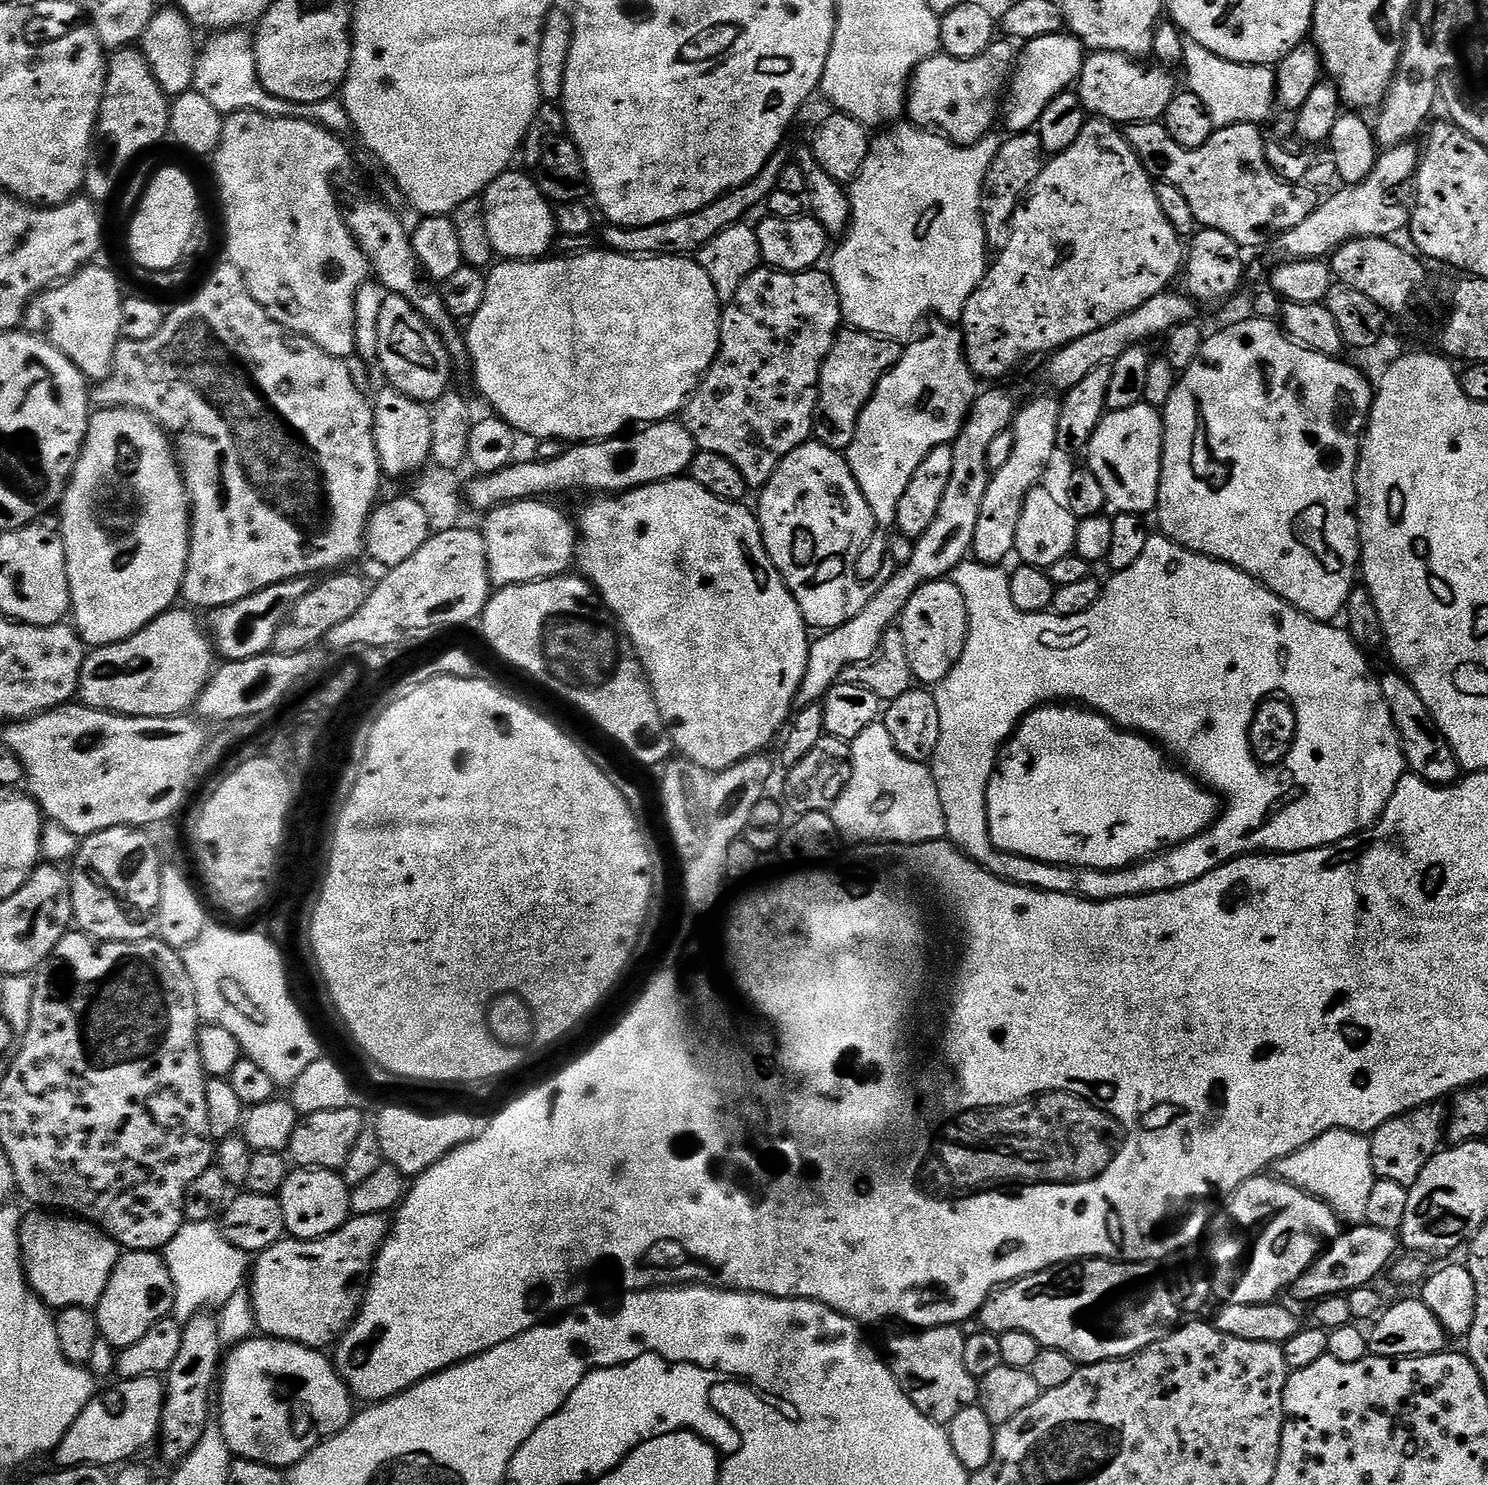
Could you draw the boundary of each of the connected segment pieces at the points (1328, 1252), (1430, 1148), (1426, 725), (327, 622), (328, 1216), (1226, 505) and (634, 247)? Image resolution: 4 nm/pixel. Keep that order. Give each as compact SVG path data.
M1366 1222L1349 1227L1321 1253L1310 1270L1292 1285L1290 1296L1296 1300L1319 1302L1328 1296L1338 1296L1369 1287L1375 1281L1372 1279L1397 1259L1396 1248L1398 1249L1398 1236L1395 1232L1372 1228Z
M1437 1102L1418 1106L1406 1114L1398 1114L1398 1118L1390 1118L1390 1122L1382 1122L1382 1126L1378 1126L1370 1134L1370 1158L1376 1179L1398 1182L1398 1186L1411 1188L1414 1182L1418 1182L1418 1174L1426 1170L1426 1162L1430 1162L1430 1158L1441 1151L1449 1119L1449 1105Z
M1389 670L1385 676L1381 675L1379 681L1382 698L1386 698L1396 733L1400 736L1405 765L1415 775L1421 776L1431 784L1447 786L1457 783L1462 776L1458 758L1454 754L1450 742L1446 742L1446 738L1436 728L1430 710L1426 710L1426 702L1422 698L1418 698L1418 690L1414 690L1414 686L1407 678L1395 670Z
M332 574L319 584L313 583L312 589L306 594L306 598L298 601L290 610L290 614L280 626L272 642L273 649L278 652L306 652L315 649L315 644L323 641L334 630L334 626L342 626L346 618L358 614L362 602L368 597L370 588L363 575L340 576L344 574Z
M301 1167L289 1171L278 1193L285 1233L298 1240L317 1240L337 1232L350 1219L349 1195L350 1189L339 1171Z
M1247 318L1248 320L1240 320L1237 324L1232 324L1229 328L1224 328L1221 332L1216 332L1207 337L1202 346L1202 350L1198 354L1198 358L1194 358L1192 365L1182 373L1179 373L1176 385L1172 388L1172 393L1168 396L1168 401L1162 404L1162 415L1164 417L1164 449L1162 450L1162 474L1160 475L1160 485L1158 486L1158 502L1156 509L1162 518L1161 533L1167 536L1174 543L1182 545L1183 548L1194 550L1203 556L1209 556L1215 560L1221 560L1227 564L1232 564L1238 570L1242 570L1246 574L1250 574L1259 584L1264 584L1274 594L1278 594L1290 606L1294 606L1302 614L1306 614L1315 620L1325 622L1335 621L1336 615L1343 613L1348 606L1348 599L1352 593L1352 589L1358 584L1358 565L1360 563L1360 519L1356 517L1356 469L1360 466L1360 450L1362 447L1362 437L1366 431L1368 422L1368 413L1372 410L1372 398L1374 395L1373 385L1368 385L1368 380L1355 368L1352 364L1347 364L1344 358L1335 356L1327 356L1321 352L1315 352L1304 347L1303 344L1296 343L1291 336L1287 335L1279 323L1271 320L1258 320L1255 318Z
M781 150L774 153L770 162L762 166L762 170L750 182L722 194L710 206L706 206L697 212L691 212L685 216L679 216L673 220L667 220L654 226L645 228L617 228L615 226L605 227L604 240L609 249L620 252L624 256L635 256L643 258L645 256L686 256L691 257L699 252L710 238L718 238L722 230L730 230L730 226L741 223L756 207L767 205L768 195L778 188L778 178L782 170L790 162L787 151Z

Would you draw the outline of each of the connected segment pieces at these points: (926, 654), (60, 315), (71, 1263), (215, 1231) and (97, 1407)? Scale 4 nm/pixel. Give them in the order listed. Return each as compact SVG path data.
M941 578L917 588L898 617L898 627L906 642L913 677L924 686L943 682L968 645L968 611L958 586L951 579Z
M85 266L75 276L45 288L29 302L24 311L23 327L39 334L66 358L78 366L78 370L89 381L99 382L112 373L116 348L122 339L122 302L120 284L108 268Z
M32 1210L20 1222L20 1263L24 1265L24 1274L28 1278L28 1287L43 1300L49 1309L90 1308L102 1298L106 1282L120 1261L122 1249L115 1240L111 1240L101 1228L89 1224L86 1220L73 1218L68 1214L53 1214L48 1210Z
M211 1220L183 1224L178 1234L174 1234L174 1238L170 1238L168 1245L162 1249L162 1255L174 1282L171 1315L180 1322L209 1310L223 1308L226 1302L230 1302L230 1298L234 1298L234 1294L242 1291L250 1276L249 1253L226 1242L219 1223Z
M157 1377L134 1378L133 1380L120 1380L116 1382L109 1392L101 1391L92 1397L91 1402L78 1414L74 1426L66 1430L62 1442L54 1449L54 1457L61 1469L82 1468L85 1466L109 1466L108 1464L123 1465L131 1461L148 1443L155 1441L159 1431L161 1406L164 1400L164 1386Z

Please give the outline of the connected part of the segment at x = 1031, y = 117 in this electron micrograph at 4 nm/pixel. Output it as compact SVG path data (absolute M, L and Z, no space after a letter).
M1068 32L1027 41L1017 53L1002 100L1002 124L1004 120L1006 132L1016 135L1035 129L1050 102L1079 80L1085 55L1084 44Z

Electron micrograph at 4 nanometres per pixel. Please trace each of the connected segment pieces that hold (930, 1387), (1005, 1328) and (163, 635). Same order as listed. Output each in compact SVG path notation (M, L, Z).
M947 1324L941 1328L905 1332L908 1332L905 1336L888 1344L890 1371L906 1398L918 1406L923 1416L930 1418L930 1422L946 1426L961 1410L973 1407L978 1400L978 1381L972 1377L970 1370L966 1370L966 1362L962 1359L966 1351L965 1329Z
M1089 1258L1047 1268L1032 1276L1023 1276L1021 1280L1015 1280L989 1296L978 1313L979 1327L985 1332L997 1334L1022 1330L1022 1334L1030 1334L1035 1338L1041 1348L1062 1350L1062 1354L1066 1354L1080 1366L1097 1364L1103 1360L1122 1360L1125 1356L1133 1356L1143 1348L1149 1348L1151 1344L1157 1344L1177 1327L1182 1316L1172 1293L1163 1283L1155 1284L1148 1277L1147 1263L1113 1260Z
M176 606L122 642L92 648L84 657L79 703L86 708L97 708L99 712L116 712L119 716L179 716L187 713L214 671L214 646L195 615L195 611Z

